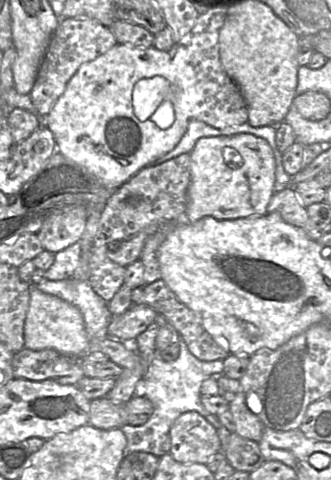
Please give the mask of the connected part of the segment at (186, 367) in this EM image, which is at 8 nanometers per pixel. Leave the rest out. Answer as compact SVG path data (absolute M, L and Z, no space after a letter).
M175 333L179 343L179 355L174 361L164 361L156 354L148 359L147 370L137 385L134 396L144 396L153 404L153 412L146 423L139 426L125 424L120 429L127 439L125 456L128 453L142 451L157 457L165 452L162 443L169 434L173 422L183 413L195 411L206 416L207 410L201 402L201 383L208 378L217 378L224 372L223 360L202 361L196 358L188 349L186 343Z

